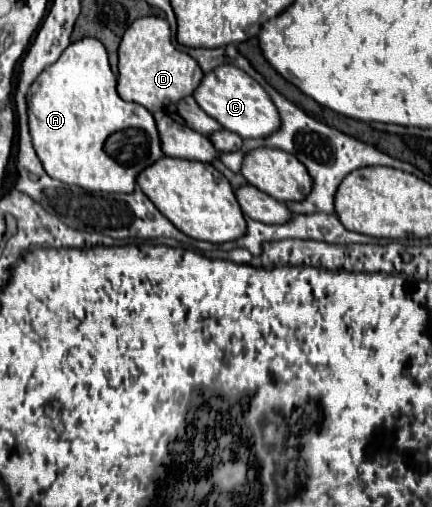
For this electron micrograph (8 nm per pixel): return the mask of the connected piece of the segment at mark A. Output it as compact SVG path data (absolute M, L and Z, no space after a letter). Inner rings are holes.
M97 38L73 42L57 62L35 78L27 92L27 118L33 148L47 174L85 190L133 192L135 176L161 158L153 116L117 94L107 50ZM109 136L111 150L105 150Z

